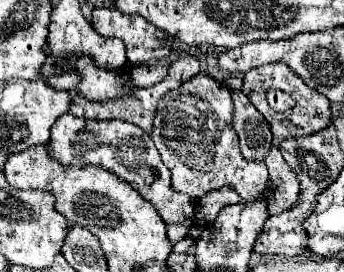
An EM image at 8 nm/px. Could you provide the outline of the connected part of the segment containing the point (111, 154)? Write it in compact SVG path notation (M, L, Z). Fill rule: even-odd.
M64 114L52 126L52 136L50 136L48 146L50 146L50 150L54 150L54 156L64 166L82 168L82 166L94 164L94 166L102 166L108 172L126 180L134 190L138 190L144 196L144 200L148 200L156 206L158 214L164 218L164 222L168 226L168 240L172 244L176 244L188 236L188 232L194 224L194 202L190 196L172 190L170 170L160 160L160 154L152 142L150 134L146 134L138 126L124 122L124 120L102 122L102 120L88 120L88 118Z

